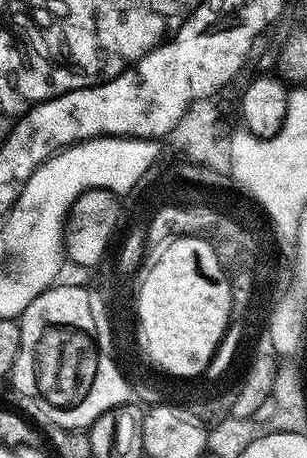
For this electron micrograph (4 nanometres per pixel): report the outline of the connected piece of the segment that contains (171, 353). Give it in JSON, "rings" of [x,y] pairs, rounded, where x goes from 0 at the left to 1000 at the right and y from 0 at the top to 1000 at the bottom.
{"rings":[[[586,511],[583,522],[570,522],[518,559],[505,566],[505,576],[479,592],[479,603],[466,609],[466,620],[453,627],[453,644],[446,640],[446,659],[453,668],[453,727],[479,736],[479,747],[459,755],[459,766],[469,777],[492,782],[511,799],[521,801],[521,812],[541,814],[557,823],[580,823],[586,828],[635,828],[638,823],[678,808],[687,784],[700,775],[700,766],[713,760],[713,749],[723,745],[739,725],[743,707],[752,701],[752,616],[739,609],[736,596],[726,592],[720,579],[710,574],[707,552],[694,533],[671,524],[648,520],[635,511],[603,513]]]}

